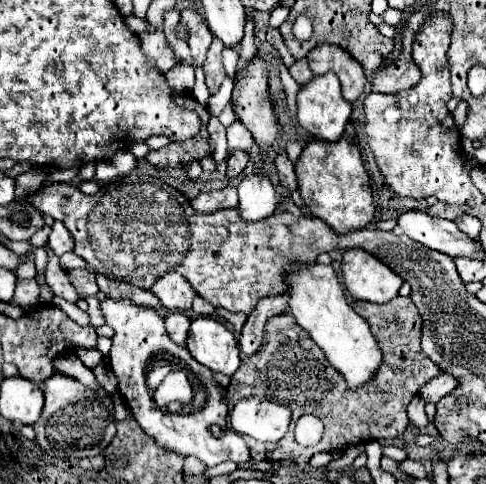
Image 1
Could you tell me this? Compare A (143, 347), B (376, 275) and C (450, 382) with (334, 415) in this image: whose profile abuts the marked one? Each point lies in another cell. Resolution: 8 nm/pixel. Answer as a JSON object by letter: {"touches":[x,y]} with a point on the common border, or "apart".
{"A":{"touches":[226,400]},"B":{"touches":[374,301]},"C":{"touches":[428,382]}}

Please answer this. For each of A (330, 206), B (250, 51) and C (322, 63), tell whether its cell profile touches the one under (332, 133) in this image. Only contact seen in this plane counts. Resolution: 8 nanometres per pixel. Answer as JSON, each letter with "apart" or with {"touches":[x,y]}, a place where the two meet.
{"A":{"touches":[329,141]},"B":"apart","C":{"touches":[340,83]}}

